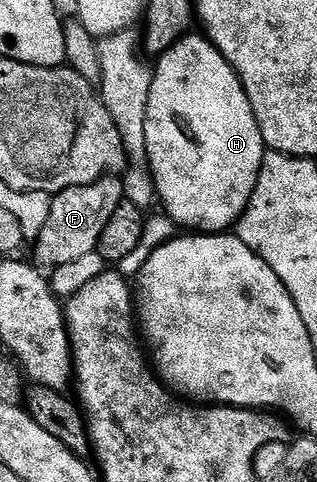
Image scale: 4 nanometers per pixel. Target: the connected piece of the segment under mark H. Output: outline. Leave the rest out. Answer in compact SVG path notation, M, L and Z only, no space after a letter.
M204 35L190 36L179 39L153 66L144 139L166 216L183 230L222 235L229 225L237 226L248 207L268 150L234 68Z

